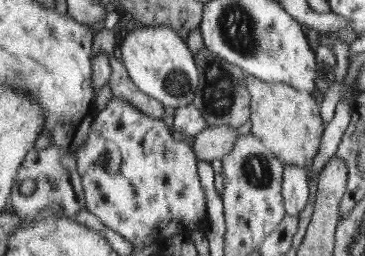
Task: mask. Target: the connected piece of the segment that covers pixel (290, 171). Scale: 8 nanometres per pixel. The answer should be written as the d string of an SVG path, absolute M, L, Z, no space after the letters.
M284 164L282 200L285 214L298 217L304 209L309 195L306 168L297 164Z

